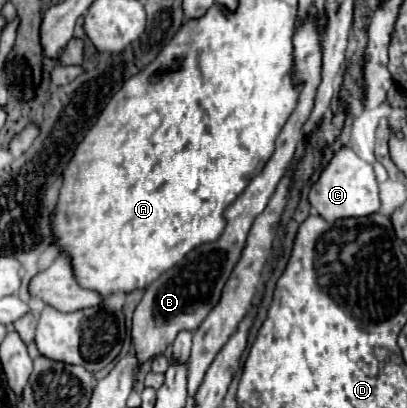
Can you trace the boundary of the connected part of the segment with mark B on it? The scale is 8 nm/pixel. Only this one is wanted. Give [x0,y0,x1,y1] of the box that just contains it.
[132,17,322,365]

